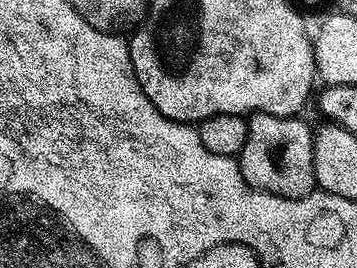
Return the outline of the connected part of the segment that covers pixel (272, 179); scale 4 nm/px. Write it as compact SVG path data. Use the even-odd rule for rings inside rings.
M255 114L248 119L246 143L239 155L248 186L280 198L305 198L314 193L317 186L313 150L315 130L303 119L301 116L284 118L270 114Z

